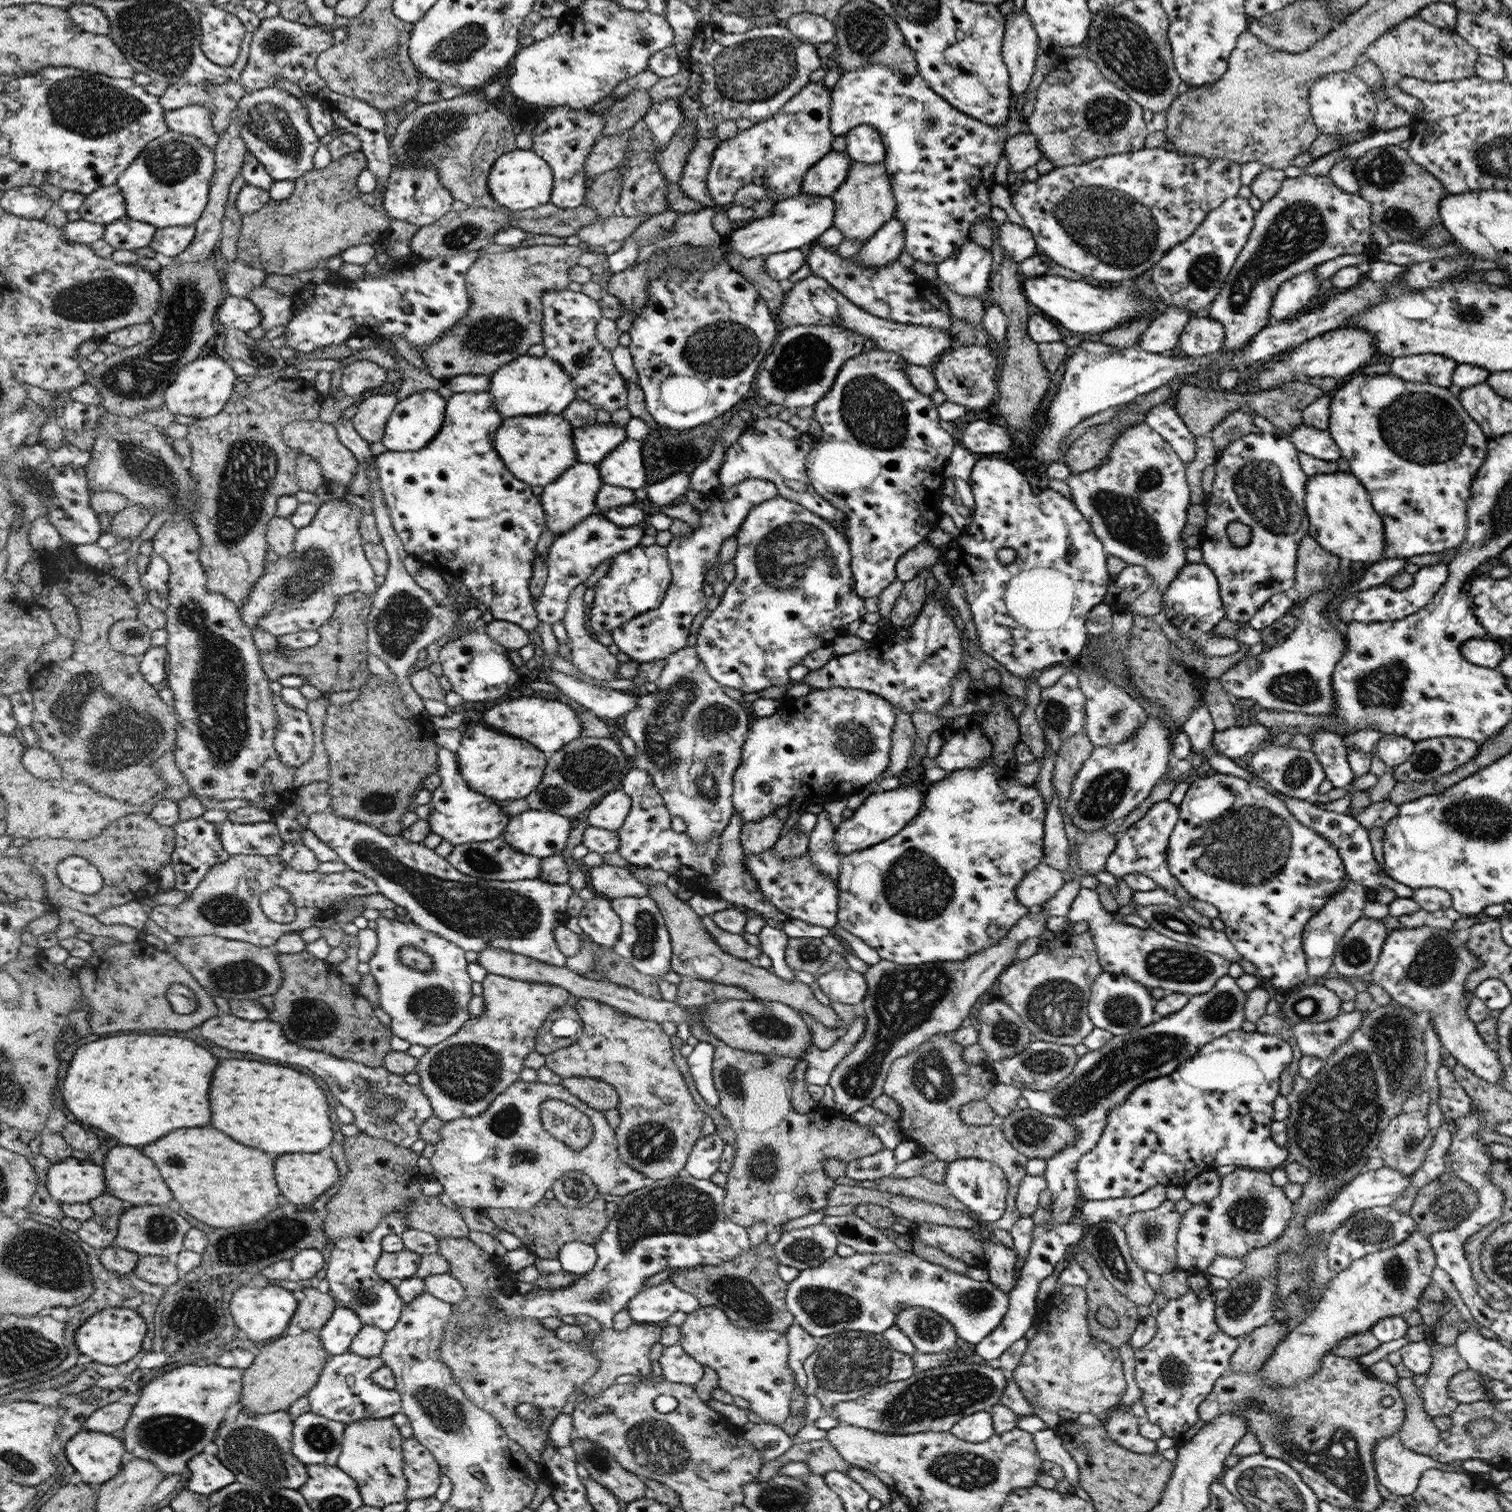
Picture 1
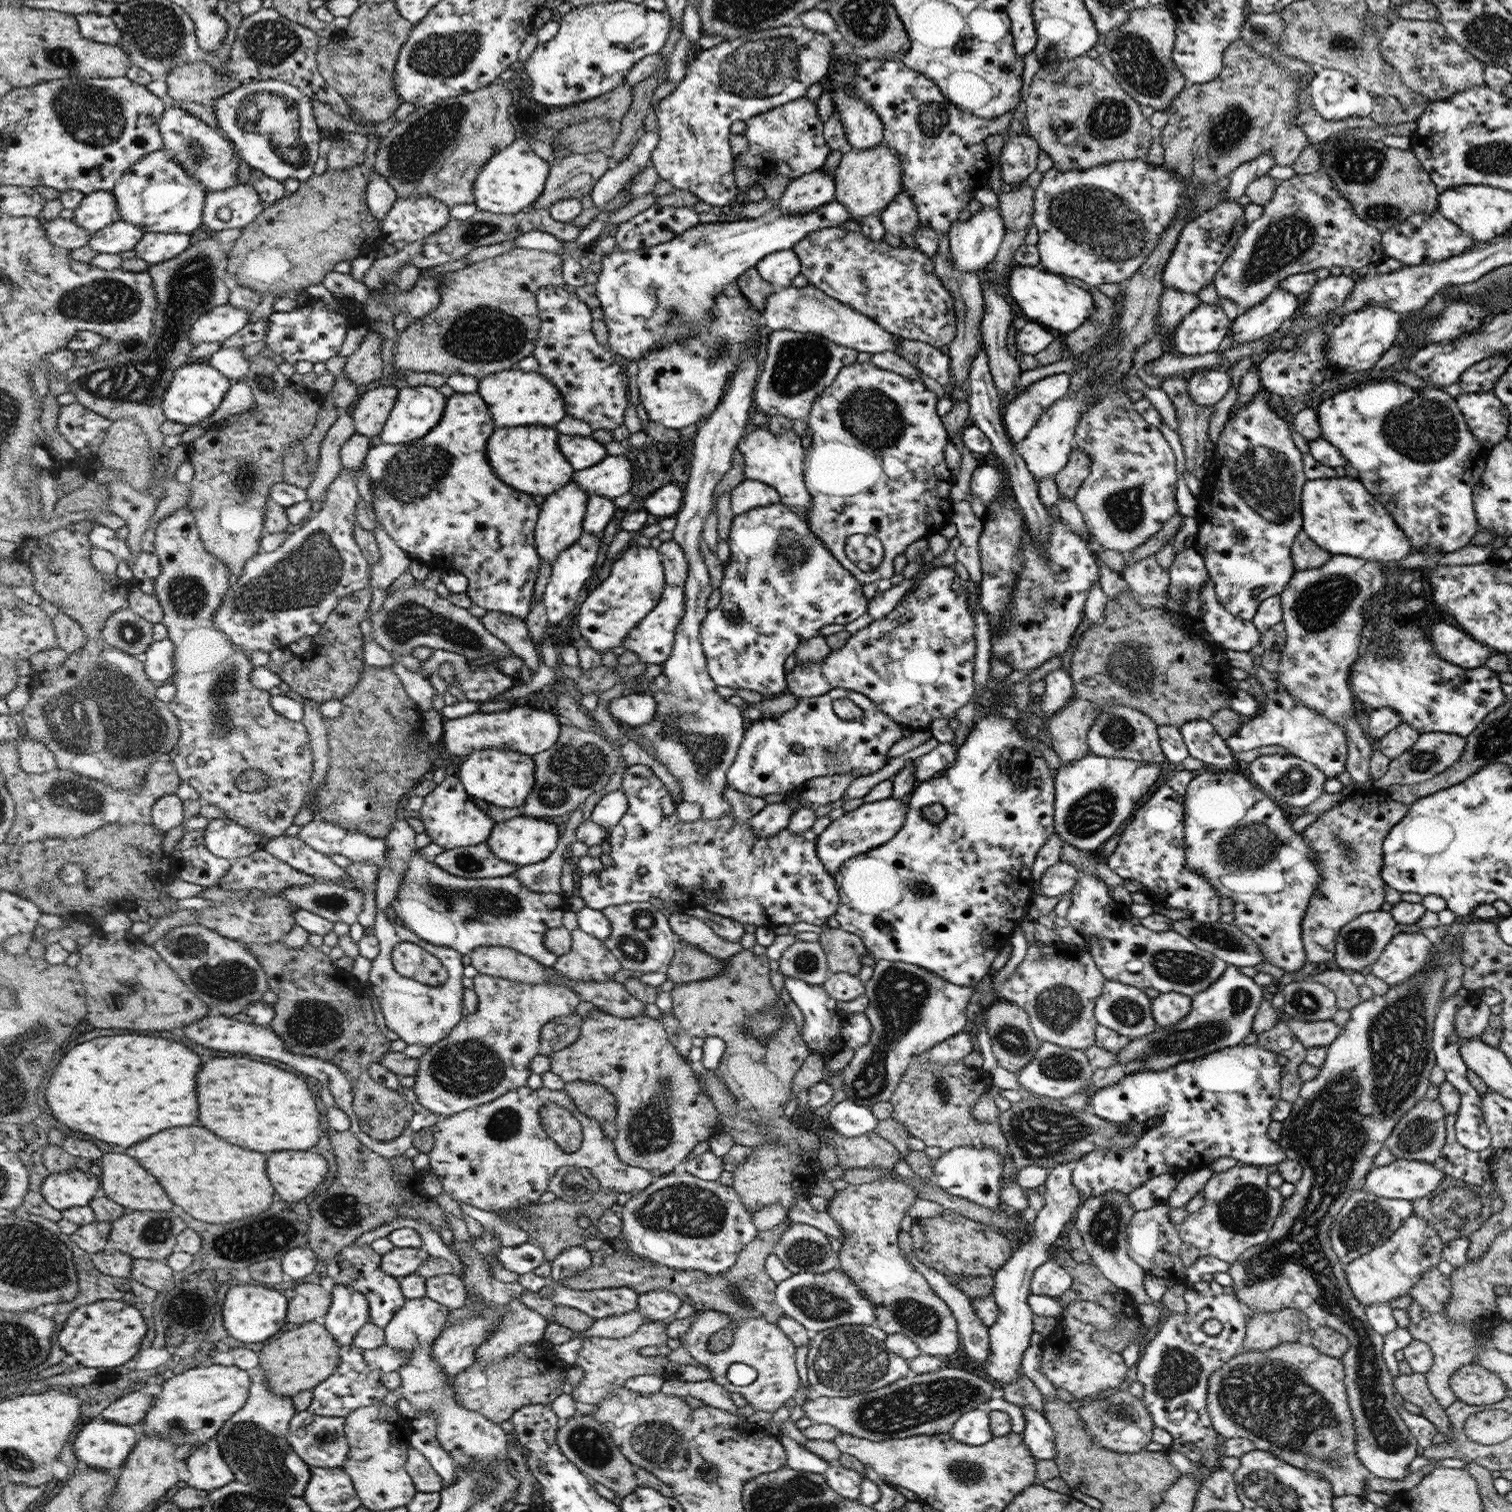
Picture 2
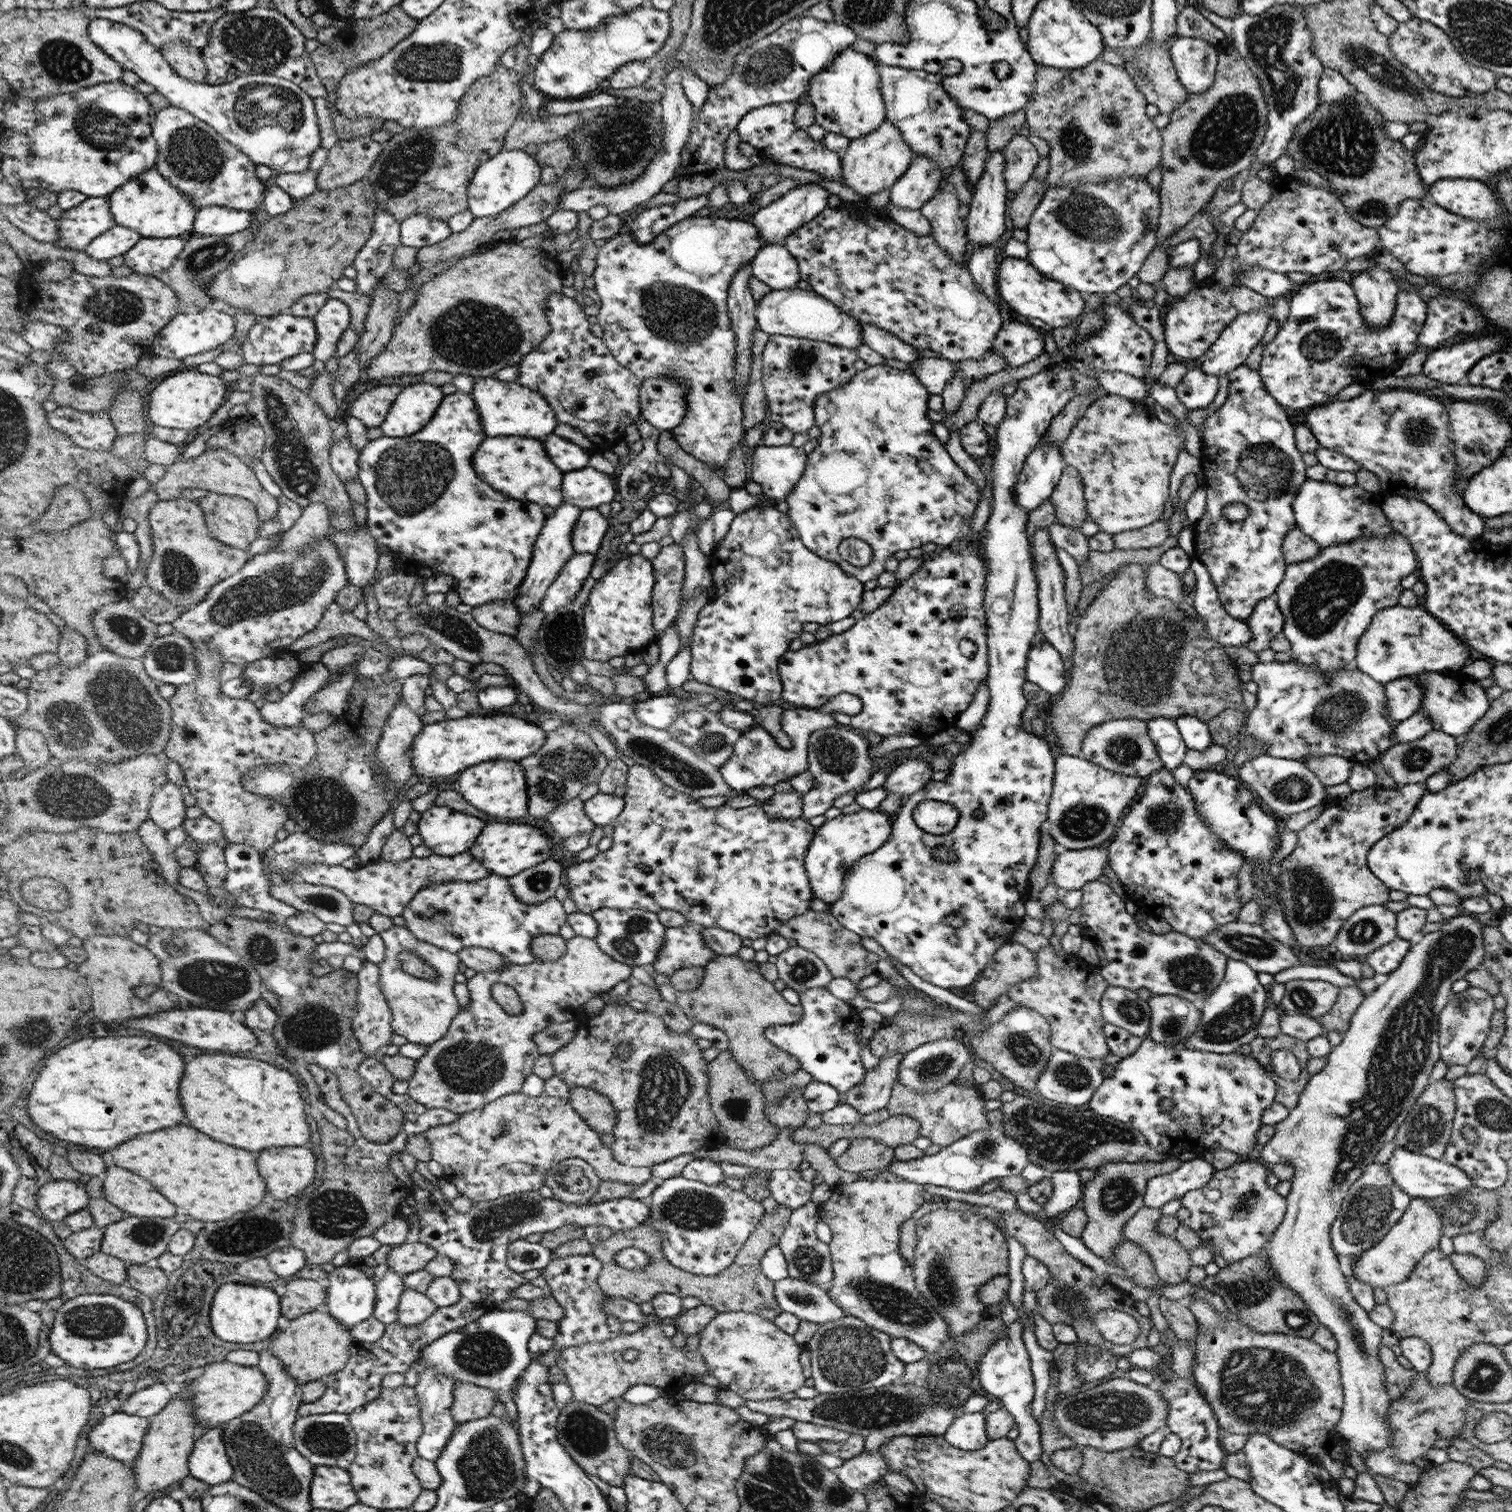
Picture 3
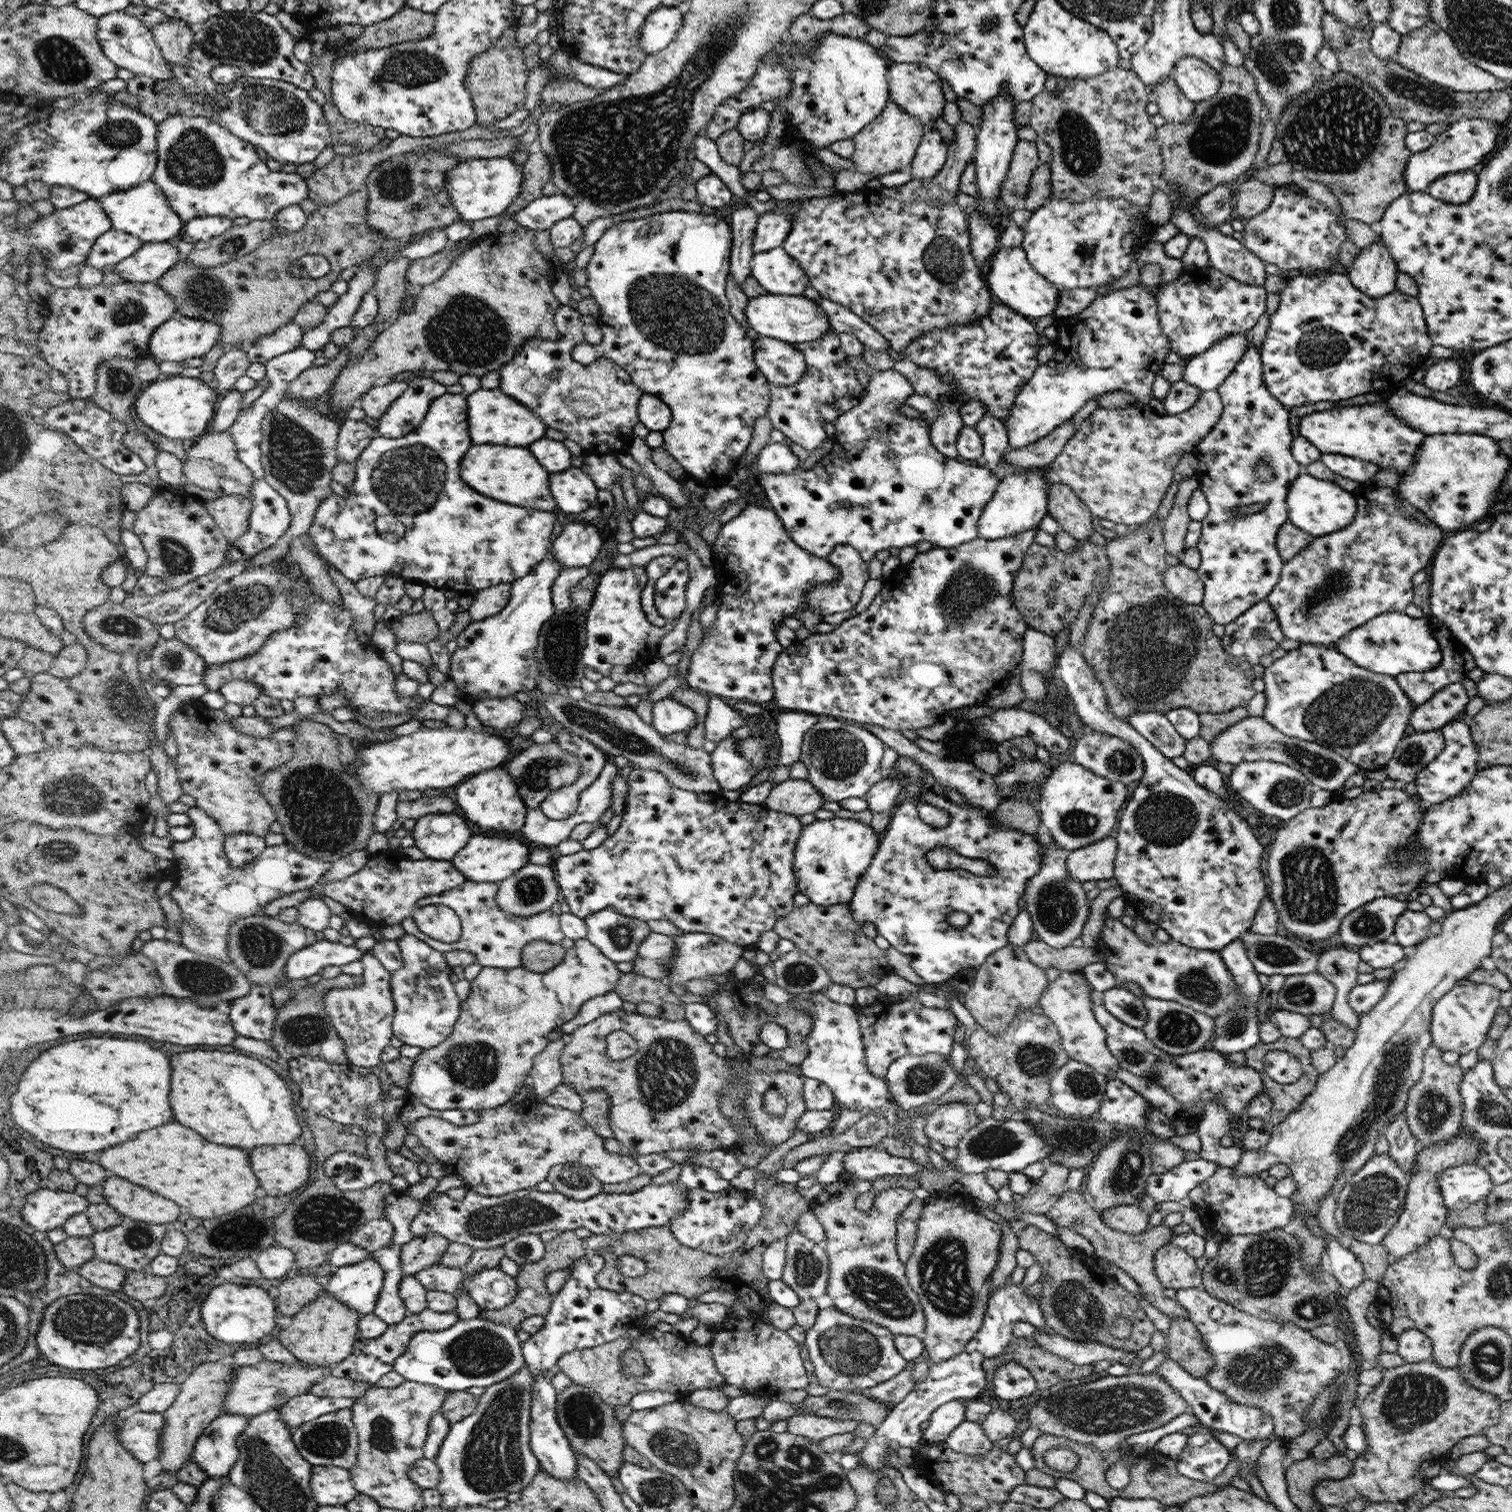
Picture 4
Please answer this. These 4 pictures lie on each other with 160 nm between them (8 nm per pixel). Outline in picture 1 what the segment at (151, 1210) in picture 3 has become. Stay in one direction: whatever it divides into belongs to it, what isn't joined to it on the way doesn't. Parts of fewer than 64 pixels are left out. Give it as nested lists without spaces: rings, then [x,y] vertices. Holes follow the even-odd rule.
[[[116,1146],[107,1156],[104,1164],[107,1171],[107,1182],[109,1192],[126,1202],[130,1202],[136,1206],[162,1206],[170,1200],[174,1200],[174,1192],[170,1190],[170,1186],[166,1184],[160,1168],[156,1166],[156,1162],[146,1156],[144,1152],[140,1152],[138,1148],[132,1146]]]

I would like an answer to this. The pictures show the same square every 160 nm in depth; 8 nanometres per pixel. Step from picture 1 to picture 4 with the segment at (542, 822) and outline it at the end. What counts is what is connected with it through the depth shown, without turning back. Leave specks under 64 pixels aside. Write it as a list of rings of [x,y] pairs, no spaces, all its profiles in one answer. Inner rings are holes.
[[[476,831],[462,852],[449,861],[454,863],[468,881],[498,883],[518,872],[522,866],[526,866],[529,863],[528,856],[530,856],[530,843],[526,846],[522,840],[516,840],[516,836],[498,836],[490,835],[490,832]]]

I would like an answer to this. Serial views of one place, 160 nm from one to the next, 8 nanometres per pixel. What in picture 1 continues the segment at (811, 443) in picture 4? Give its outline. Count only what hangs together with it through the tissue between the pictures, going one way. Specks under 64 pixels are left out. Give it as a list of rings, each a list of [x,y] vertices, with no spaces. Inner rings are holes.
[[[835,324],[783,327],[756,379],[759,395],[769,404],[780,404],[791,411],[818,404],[835,384],[843,365],[862,353],[865,341],[861,334]]]

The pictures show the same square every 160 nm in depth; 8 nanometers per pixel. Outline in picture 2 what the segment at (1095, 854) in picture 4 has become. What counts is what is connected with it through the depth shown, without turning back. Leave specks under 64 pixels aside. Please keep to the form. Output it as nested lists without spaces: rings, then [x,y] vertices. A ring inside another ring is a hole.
[[[1060,861],[1044,872],[1037,881],[1037,885],[1045,897],[1062,896],[1071,892],[1082,874],[1084,873],[1076,869],[1074,865]]]

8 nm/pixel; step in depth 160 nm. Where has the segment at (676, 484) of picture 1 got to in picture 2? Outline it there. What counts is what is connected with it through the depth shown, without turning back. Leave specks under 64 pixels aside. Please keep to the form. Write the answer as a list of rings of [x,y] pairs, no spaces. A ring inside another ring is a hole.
[[[666,484],[648,495],[644,508],[653,519],[676,515],[683,506],[684,487],[676,484]]]

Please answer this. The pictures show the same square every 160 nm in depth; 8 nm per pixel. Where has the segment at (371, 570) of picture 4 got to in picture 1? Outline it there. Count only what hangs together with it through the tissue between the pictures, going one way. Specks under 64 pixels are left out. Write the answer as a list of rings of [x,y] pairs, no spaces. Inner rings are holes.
[[[489,392],[454,393],[447,400],[446,420],[430,445],[416,452],[388,450],[374,457],[375,467],[393,529],[405,551],[424,565],[460,578],[473,598],[487,606],[494,619],[513,622],[532,631],[540,618],[530,592],[530,579],[537,557],[536,543],[547,525],[546,511],[532,494],[530,485],[507,469],[494,446],[494,434],[503,420]],[[478,442],[493,446],[486,454],[479,455]]]

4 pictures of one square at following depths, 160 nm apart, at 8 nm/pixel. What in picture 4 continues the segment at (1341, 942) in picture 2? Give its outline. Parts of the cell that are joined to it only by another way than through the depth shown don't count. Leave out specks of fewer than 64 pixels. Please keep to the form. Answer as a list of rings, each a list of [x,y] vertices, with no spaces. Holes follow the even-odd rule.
[[[1395,897],[1373,898],[1347,914],[1337,930],[1344,946],[1356,950],[1364,945],[1384,942],[1392,936],[1396,922],[1407,909],[1407,901]]]

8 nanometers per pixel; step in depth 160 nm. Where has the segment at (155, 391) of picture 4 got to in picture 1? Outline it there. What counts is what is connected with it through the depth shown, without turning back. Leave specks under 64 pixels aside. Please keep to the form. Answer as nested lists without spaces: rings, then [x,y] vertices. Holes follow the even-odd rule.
[[[222,355],[201,357],[179,371],[176,382],[167,390],[166,405],[174,414],[193,416],[196,419],[215,417],[232,399],[237,378]]]

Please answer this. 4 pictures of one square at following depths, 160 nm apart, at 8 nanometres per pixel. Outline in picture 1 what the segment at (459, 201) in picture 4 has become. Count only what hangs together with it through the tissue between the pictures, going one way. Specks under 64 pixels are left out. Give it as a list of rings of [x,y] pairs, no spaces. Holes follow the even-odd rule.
[[[514,149],[501,154],[490,174],[491,194],[498,205],[510,211],[526,211],[548,205],[554,189],[554,172],[546,160],[531,149]]]

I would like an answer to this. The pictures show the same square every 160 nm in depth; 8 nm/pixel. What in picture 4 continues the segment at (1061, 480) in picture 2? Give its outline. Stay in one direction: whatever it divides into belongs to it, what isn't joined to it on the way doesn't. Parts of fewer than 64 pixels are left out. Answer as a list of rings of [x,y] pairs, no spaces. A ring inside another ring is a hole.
[[[1055,481],[1048,489],[1048,513],[1064,532],[1078,541],[1088,539],[1094,532],[1090,507],[1071,489],[1071,486]]]

